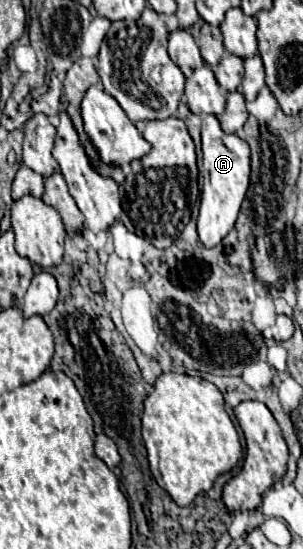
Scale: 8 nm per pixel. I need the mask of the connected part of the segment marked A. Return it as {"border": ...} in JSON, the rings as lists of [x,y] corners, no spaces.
{"border":[[[201,115],[201,141],[203,141],[203,189],[201,207],[197,217],[197,233],[205,247],[215,247],[233,229],[241,203],[250,182],[251,160],[247,141],[239,135],[229,135],[221,129],[215,115]]]}

